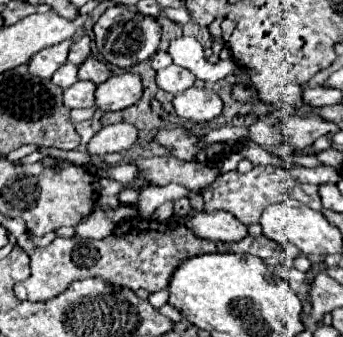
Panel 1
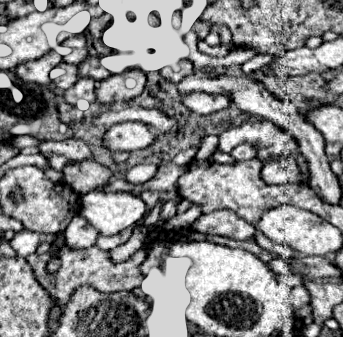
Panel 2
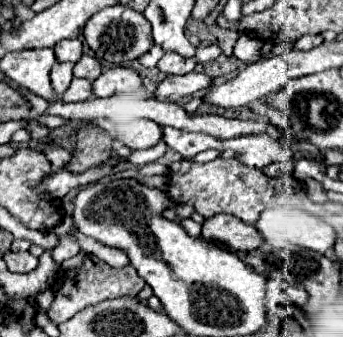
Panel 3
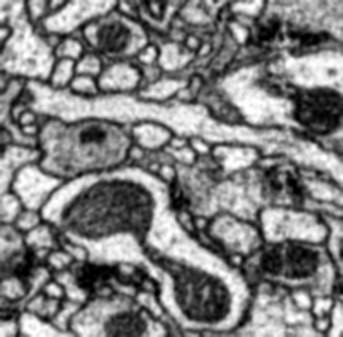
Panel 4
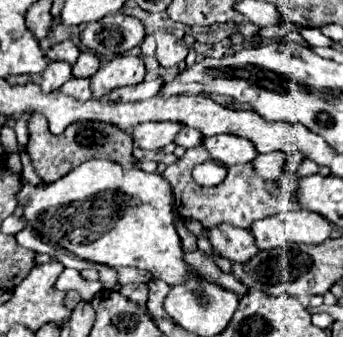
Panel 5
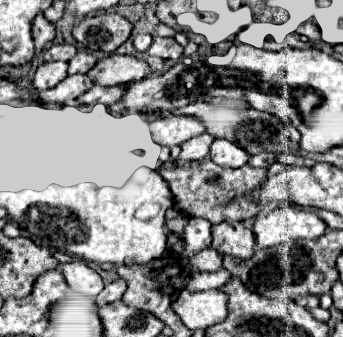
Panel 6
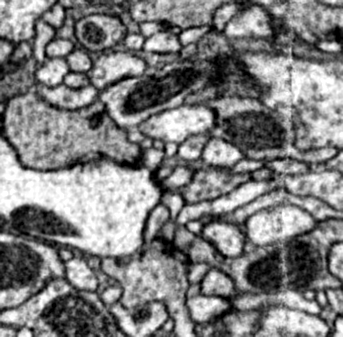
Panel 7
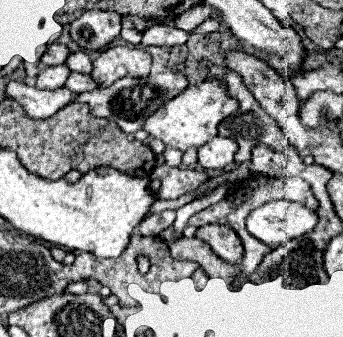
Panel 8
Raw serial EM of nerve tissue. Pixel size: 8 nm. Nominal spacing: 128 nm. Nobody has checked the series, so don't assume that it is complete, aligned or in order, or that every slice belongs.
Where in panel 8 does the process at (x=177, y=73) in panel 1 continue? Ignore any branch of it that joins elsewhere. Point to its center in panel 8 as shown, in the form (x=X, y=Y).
(x=160, y=35)

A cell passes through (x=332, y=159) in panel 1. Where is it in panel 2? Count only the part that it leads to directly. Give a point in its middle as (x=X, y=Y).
(x=339, y=127)

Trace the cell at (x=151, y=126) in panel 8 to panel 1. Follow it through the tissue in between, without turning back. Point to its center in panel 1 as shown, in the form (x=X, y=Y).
(x=114, y=138)

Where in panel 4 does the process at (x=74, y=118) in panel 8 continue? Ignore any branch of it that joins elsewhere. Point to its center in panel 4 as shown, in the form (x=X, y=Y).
(x=71, y=149)

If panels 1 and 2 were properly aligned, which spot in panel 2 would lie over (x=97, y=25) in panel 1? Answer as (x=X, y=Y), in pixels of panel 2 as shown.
(x=99, y=24)

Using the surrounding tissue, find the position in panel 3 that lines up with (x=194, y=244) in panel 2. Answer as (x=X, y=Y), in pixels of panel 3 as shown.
(x=194, y=245)

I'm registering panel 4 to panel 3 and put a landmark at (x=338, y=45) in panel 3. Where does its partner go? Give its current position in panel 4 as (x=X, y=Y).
(x=335, y=45)

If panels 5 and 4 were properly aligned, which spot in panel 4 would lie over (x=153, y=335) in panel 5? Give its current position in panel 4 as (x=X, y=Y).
(x=153, y=334)

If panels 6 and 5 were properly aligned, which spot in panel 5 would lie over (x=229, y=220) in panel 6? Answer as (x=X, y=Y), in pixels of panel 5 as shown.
(x=224, y=223)

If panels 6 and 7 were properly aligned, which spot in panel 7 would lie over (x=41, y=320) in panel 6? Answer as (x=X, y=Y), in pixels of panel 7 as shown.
(x=43, y=317)

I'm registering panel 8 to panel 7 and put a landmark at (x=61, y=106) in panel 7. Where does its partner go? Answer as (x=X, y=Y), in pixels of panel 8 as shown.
(x=59, y=107)

